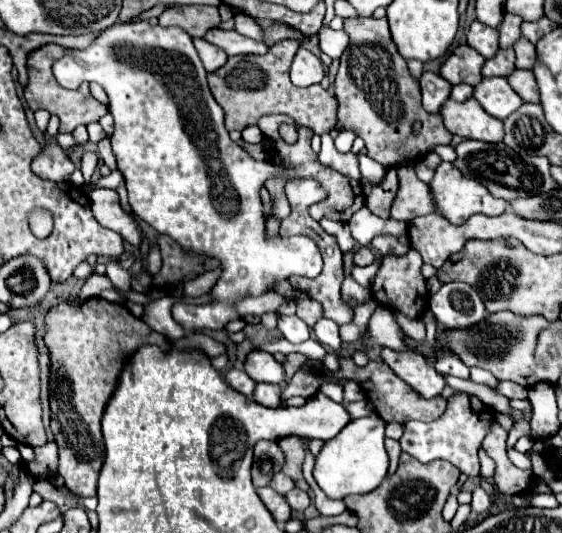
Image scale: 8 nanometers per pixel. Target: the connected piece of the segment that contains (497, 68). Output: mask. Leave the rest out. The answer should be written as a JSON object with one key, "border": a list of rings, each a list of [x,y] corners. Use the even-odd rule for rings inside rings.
{"border":[[[509,48],[509,50],[499,50],[495,58],[487,60],[481,72],[485,74],[485,78],[489,78],[489,76],[507,76],[513,70],[515,70],[515,52],[513,48]]]}

